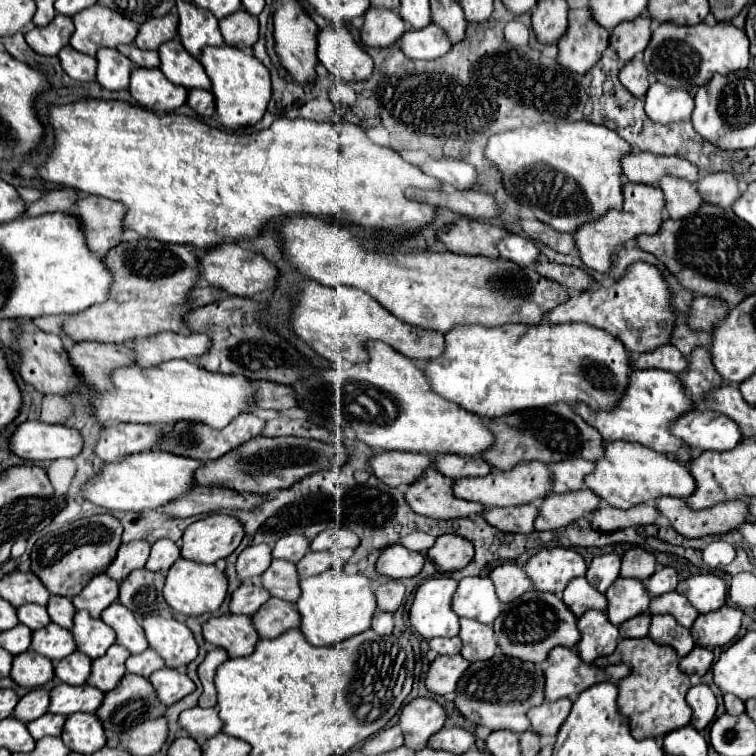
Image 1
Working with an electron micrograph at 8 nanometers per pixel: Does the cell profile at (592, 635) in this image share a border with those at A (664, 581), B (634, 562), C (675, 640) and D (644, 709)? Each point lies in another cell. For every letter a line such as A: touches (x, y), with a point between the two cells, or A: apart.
A: apart
B: apart
C: apart
D: touches (606, 655)

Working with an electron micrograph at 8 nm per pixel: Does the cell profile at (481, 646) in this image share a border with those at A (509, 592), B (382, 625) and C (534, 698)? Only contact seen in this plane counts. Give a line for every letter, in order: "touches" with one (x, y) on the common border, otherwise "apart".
A: apart
B: apart
C: touches (484, 659)

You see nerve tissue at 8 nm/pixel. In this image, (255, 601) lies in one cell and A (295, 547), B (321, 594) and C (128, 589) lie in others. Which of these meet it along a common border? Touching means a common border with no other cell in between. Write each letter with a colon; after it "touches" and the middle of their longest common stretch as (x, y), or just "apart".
A: apart
B: apart
C: apart

